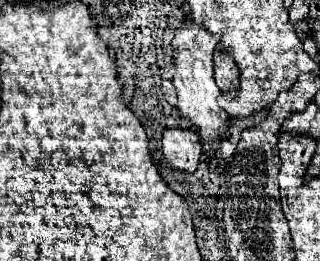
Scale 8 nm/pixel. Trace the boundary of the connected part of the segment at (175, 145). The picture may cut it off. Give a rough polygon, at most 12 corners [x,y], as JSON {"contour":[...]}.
{"contour":[[165,130],[163,156],[195,172],[203,152],[193,130]]}

